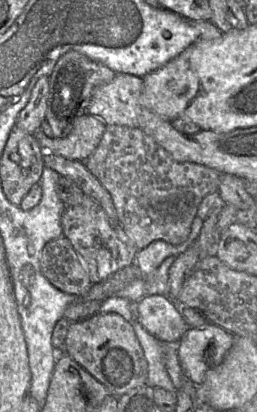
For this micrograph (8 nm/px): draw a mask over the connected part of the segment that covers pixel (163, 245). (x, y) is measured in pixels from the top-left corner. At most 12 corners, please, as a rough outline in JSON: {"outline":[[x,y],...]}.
{"outline":[[194,218],[181,244],[156,240],[138,250],[135,264],[147,279],[164,259],[178,256],[198,238],[203,221]]}

